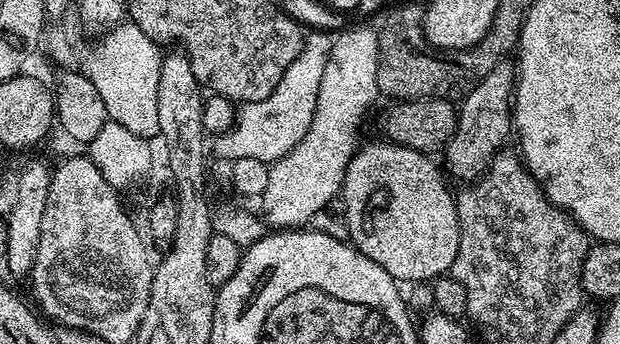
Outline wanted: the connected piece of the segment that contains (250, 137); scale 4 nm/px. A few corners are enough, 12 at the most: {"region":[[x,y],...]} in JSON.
{"region":[[310,33],[264,101],[243,103],[210,152],[284,157],[310,130],[335,35]]}

